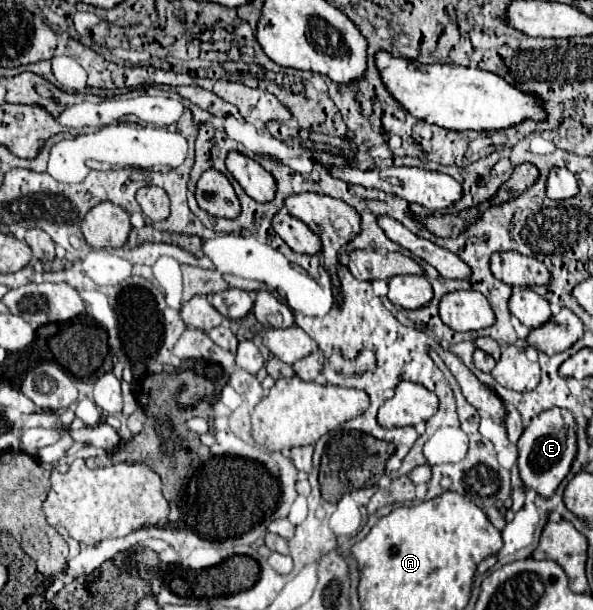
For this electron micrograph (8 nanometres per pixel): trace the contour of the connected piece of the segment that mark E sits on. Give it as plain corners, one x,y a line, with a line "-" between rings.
553,407
543,413
539,413
535,419
531,419
531,425
525,429
525,433
519,439
519,473
521,481
527,489
535,489
543,497
551,497
557,489
557,485
565,479
569,473
569,467
573,463
577,445
575,445
575,419
567,409

